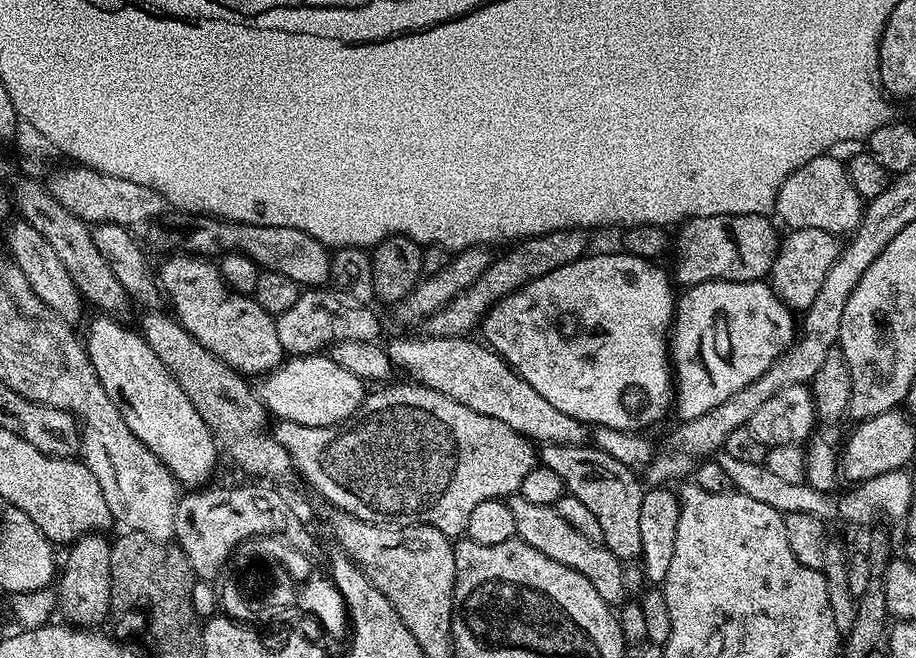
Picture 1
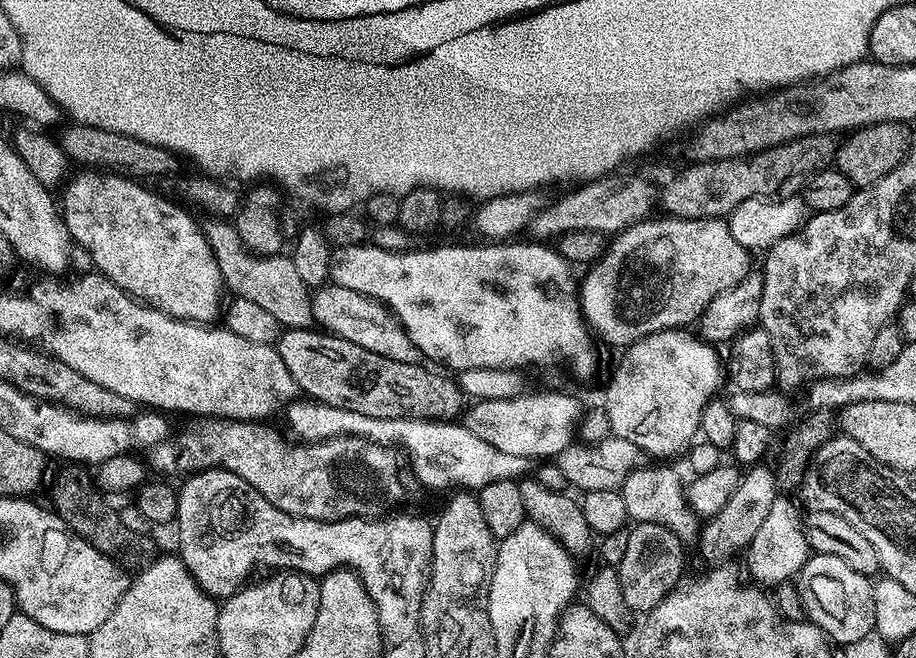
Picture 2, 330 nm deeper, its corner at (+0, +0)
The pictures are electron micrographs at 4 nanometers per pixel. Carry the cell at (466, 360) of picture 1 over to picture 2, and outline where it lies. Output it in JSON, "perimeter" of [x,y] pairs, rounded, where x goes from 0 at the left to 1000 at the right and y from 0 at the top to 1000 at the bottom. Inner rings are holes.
{"perimeter":[[[229,331],[225,337],[219,342],[219,353],[226,362],[229,380],[234,380],[234,392],[238,398],[238,407],[245,424],[245,436],[250,445],[264,453],[273,453],[273,459],[278,459],[281,465],[286,465],[286,471],[293,473],[294,477],[299,477],[302,492],[310,498],[342,497],[341,451],[329,419],[324,415],[324,406],[321,404],[318,388],[283,388],[267,372],[263,357],[260,356],[257,342],[252,336],[245,331]]]}

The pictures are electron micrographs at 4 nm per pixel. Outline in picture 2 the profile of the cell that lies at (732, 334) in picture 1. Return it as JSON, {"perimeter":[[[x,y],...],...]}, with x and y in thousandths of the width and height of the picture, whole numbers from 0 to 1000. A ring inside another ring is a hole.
{"perimeter":[[[733,498],[715,505],[680,530],[677,555],[668,565],[664,597],[659,602],[659,620],[664,625],[667,661],[683,666],[699,679],[699,685],[712,693],[738,693],[746,688],[761,667],[764,657],[766,623],[783,600],[793,565],[786,561],[786,541],[778,524],[763,509],[754,512],[749,502]]]}

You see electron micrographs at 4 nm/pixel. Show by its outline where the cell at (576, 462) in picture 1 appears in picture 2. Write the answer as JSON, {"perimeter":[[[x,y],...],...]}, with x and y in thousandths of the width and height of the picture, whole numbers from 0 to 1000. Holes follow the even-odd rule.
{"perimeter":[[[310,498],[299,527],[308,550],[312,550],[312,562],[317,562],[324,591],[348,614],[386,623],[386,629],[400,629],[404,635],[490,641],[497,640],[509,620],[509,603],[501,582],[495,573],[492,578],[475,565],[480,564],[475,558],[462,559],[459,550],[430,550],[430,544],[417,544],[408,532],[400,532],[353,502]]]}

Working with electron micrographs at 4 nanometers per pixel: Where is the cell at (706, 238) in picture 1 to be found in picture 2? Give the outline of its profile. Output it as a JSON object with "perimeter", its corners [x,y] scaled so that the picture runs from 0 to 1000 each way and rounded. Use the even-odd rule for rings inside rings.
{"perimeter":[[[722,327],[722,334],[704,331],[690,340],[681,351],[675,351],[667,360],[654,392],[647,395],[642,413],[631,432],[631,454],[634,476],[647,506],[656,518],[669,523],[674,532],[697,520],[715,505],[726,505],[733,498],[746,500],[749,492],[759,494],[765,477],[788,447],[814,422],[822,406],[818,378],[812,377],[797,356],[789,333],[765,333]]]}

